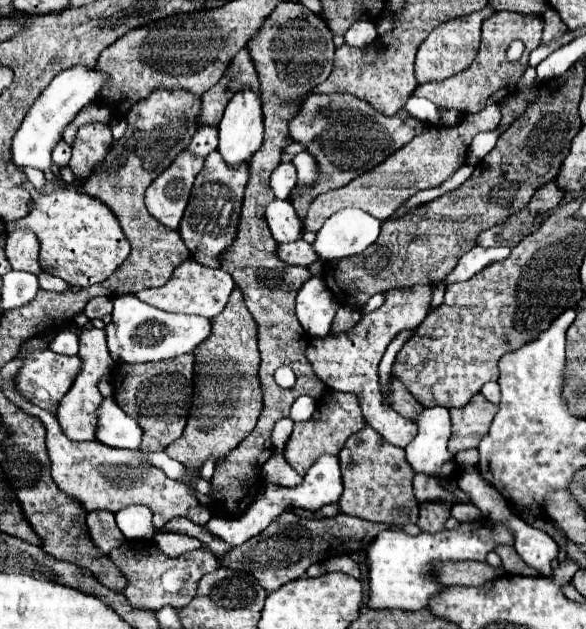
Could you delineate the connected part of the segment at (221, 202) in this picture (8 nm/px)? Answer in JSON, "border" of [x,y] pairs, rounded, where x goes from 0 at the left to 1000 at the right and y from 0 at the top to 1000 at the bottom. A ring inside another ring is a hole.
{"border":[[[363,240],[346,262],[346,272],[336,278],[323,326],[316,332],[312,351],[305,358],[305,374],[316,383],[316,390],[326,399],[326,409],[353,424],[374,424],[374,405],[381,396],[391,393],[404,370],[408,339],[411,339],[411,320],[415,320],[415,300],[422,294],[425,275],[422,262],[408,262],[404,269],[394,269],[381,250]]]}

